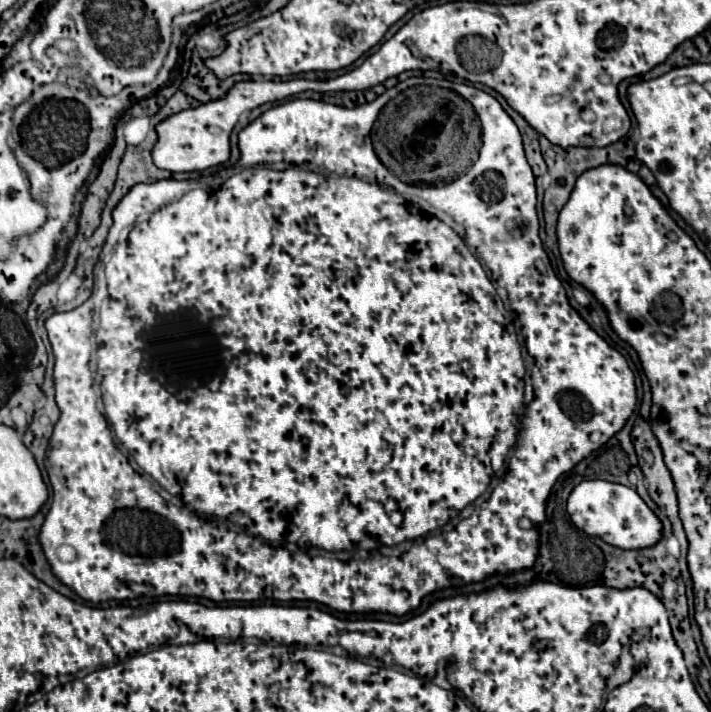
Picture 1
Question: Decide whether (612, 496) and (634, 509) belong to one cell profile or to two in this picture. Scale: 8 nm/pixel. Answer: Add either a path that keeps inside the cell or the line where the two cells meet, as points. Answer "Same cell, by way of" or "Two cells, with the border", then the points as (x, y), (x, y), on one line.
Same cell, by way of (622, 507)

